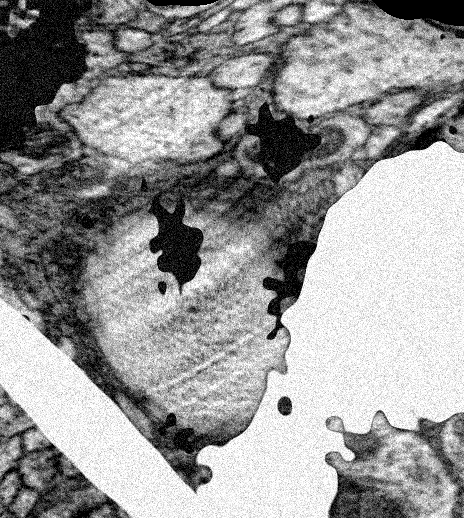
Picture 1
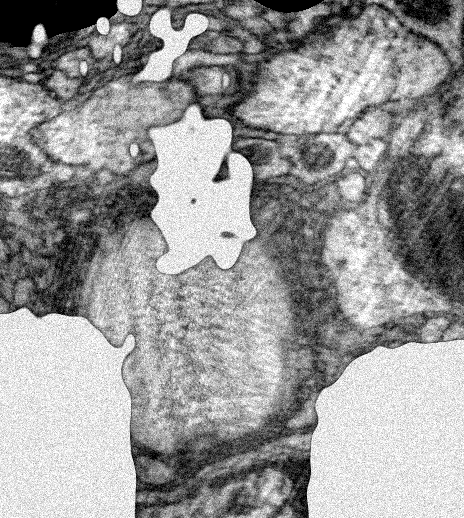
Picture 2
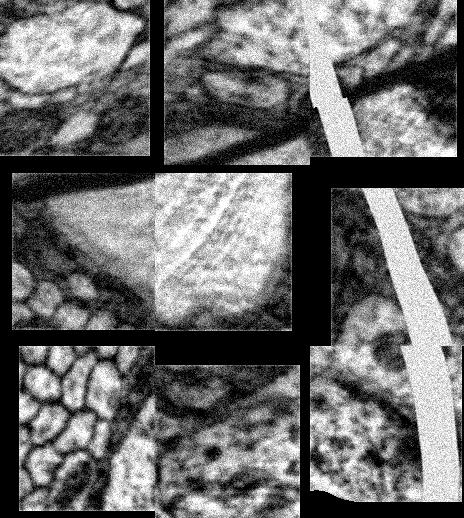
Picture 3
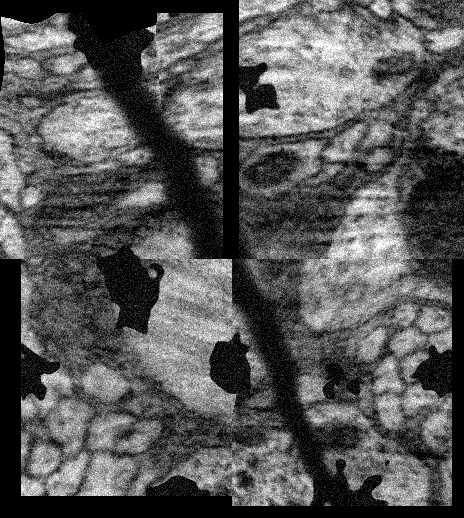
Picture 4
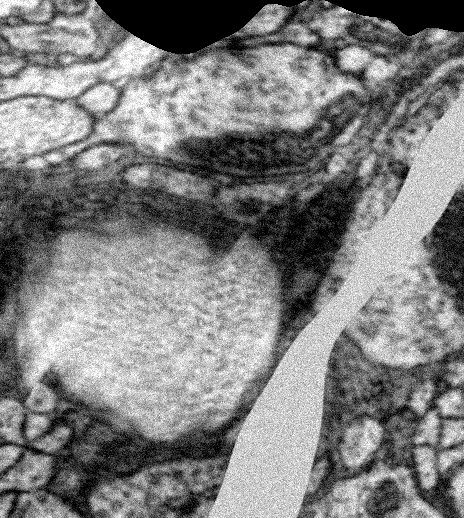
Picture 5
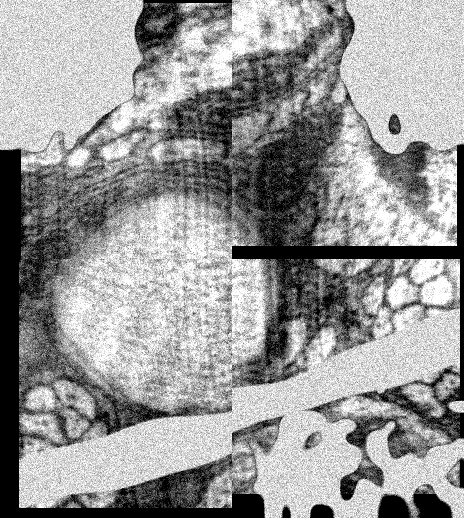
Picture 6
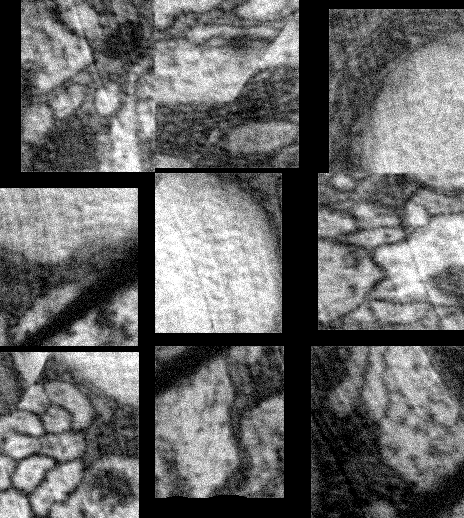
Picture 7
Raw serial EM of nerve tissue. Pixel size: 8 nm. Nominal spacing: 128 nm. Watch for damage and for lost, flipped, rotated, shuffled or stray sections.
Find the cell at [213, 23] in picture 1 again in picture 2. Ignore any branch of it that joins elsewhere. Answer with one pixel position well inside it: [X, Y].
[241, 12]

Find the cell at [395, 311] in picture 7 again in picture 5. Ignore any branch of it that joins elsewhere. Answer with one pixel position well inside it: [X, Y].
[100, 155]

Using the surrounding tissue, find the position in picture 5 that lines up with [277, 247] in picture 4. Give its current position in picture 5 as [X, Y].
[289, 245]

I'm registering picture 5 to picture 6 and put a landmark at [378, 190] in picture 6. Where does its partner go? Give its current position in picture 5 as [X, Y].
[434, 291]

